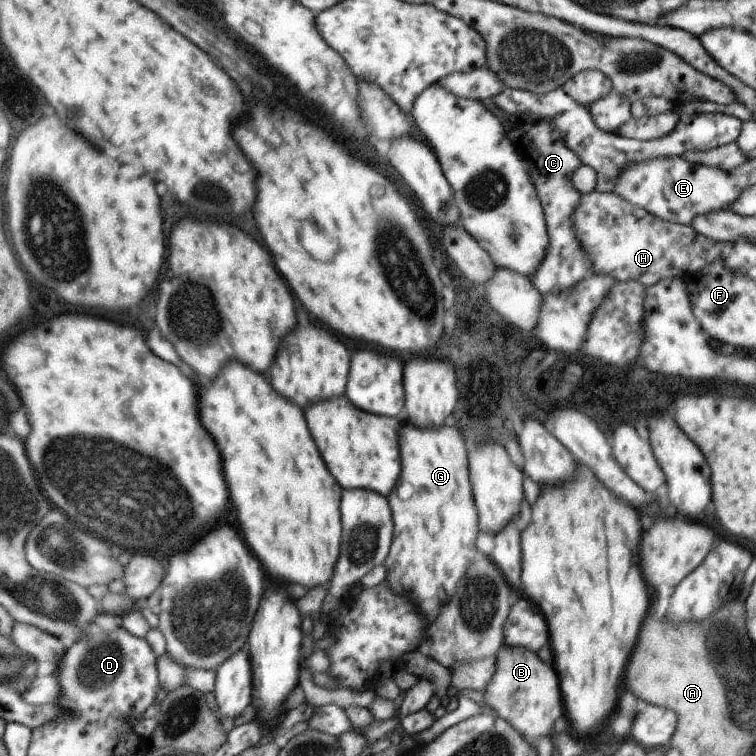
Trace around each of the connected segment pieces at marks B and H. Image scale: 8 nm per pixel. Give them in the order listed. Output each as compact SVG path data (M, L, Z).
M505 644L503 648L498 648L495 660L494 675L489 679L488 685L485 685L482 702L501 720L512 724L528 743L535 743L542 736L549 736L553 722L563 710L555 672L547 664L543 664L537 654L525 647Z
M595 189L578 200L573 226L589 264L588 274L608 276L616 281L633 280L644 287L671 275L684 277L693 269L699 270L719 257L725 245L695 233L691 226L661 220L615 193Z

